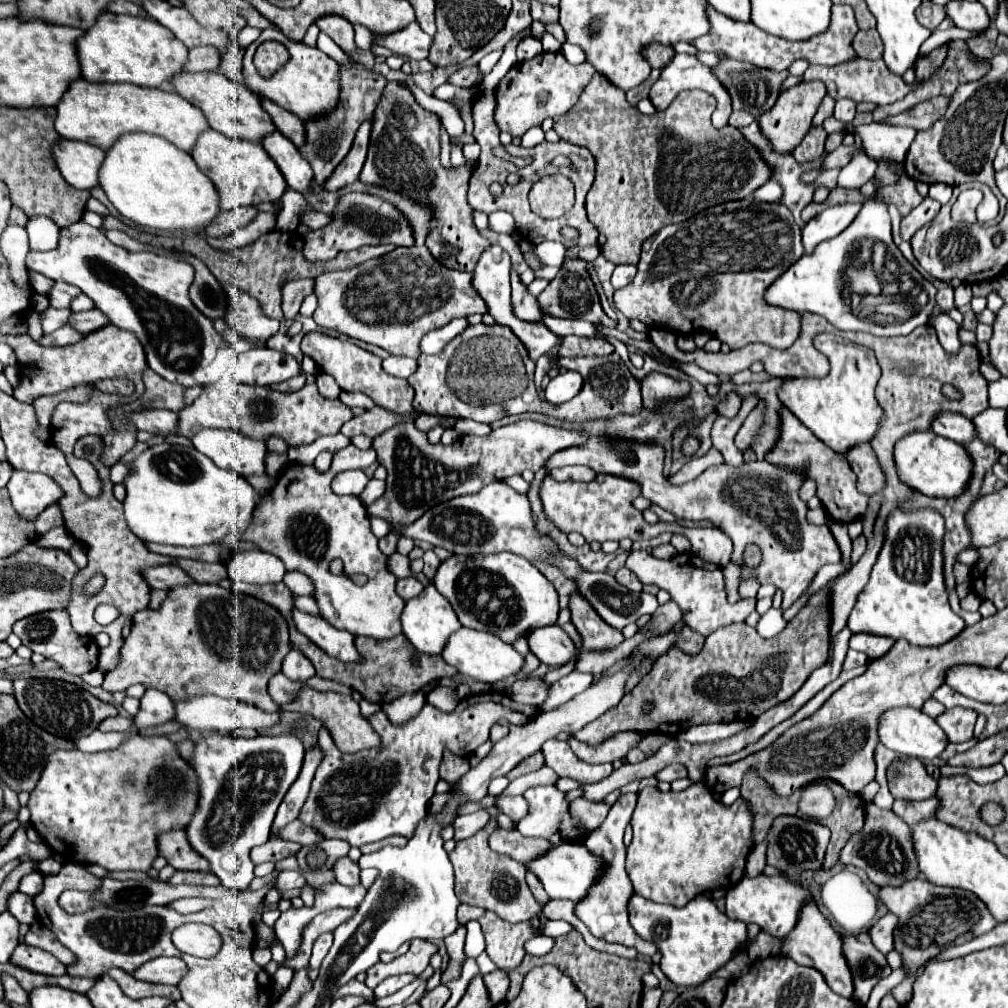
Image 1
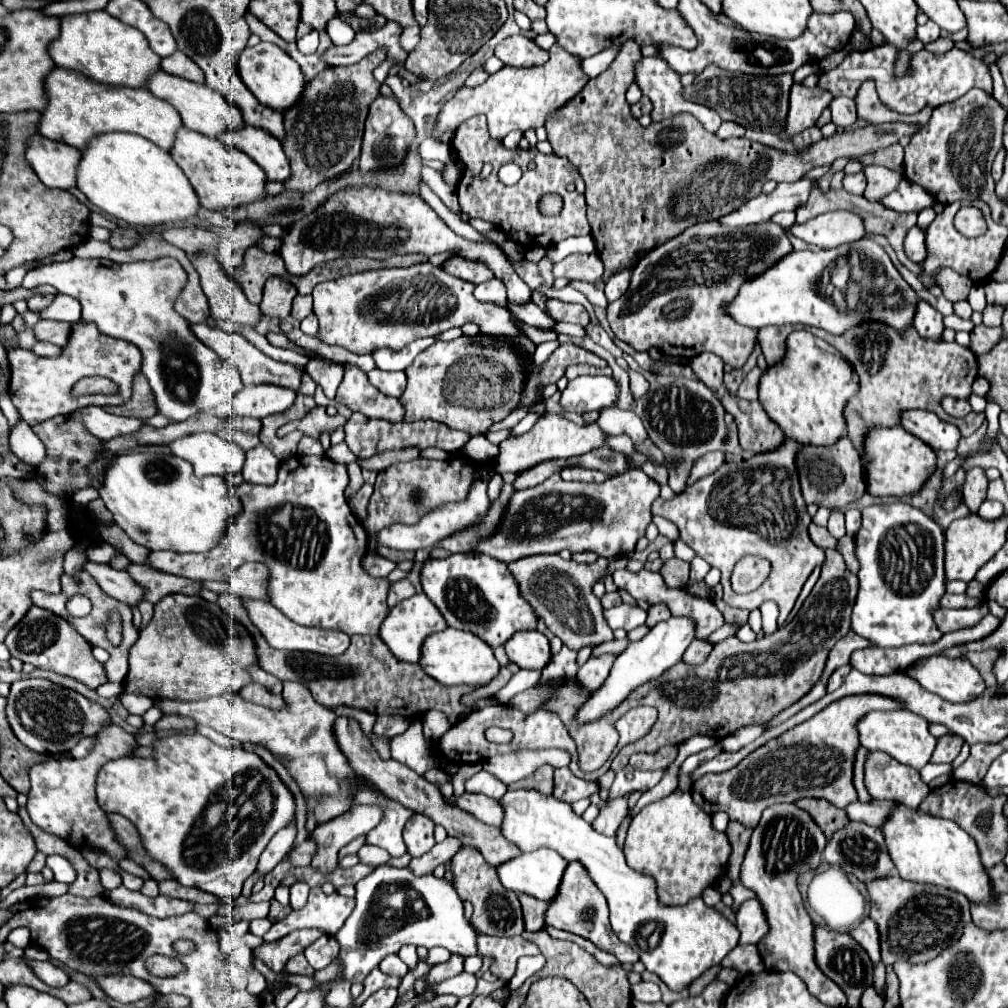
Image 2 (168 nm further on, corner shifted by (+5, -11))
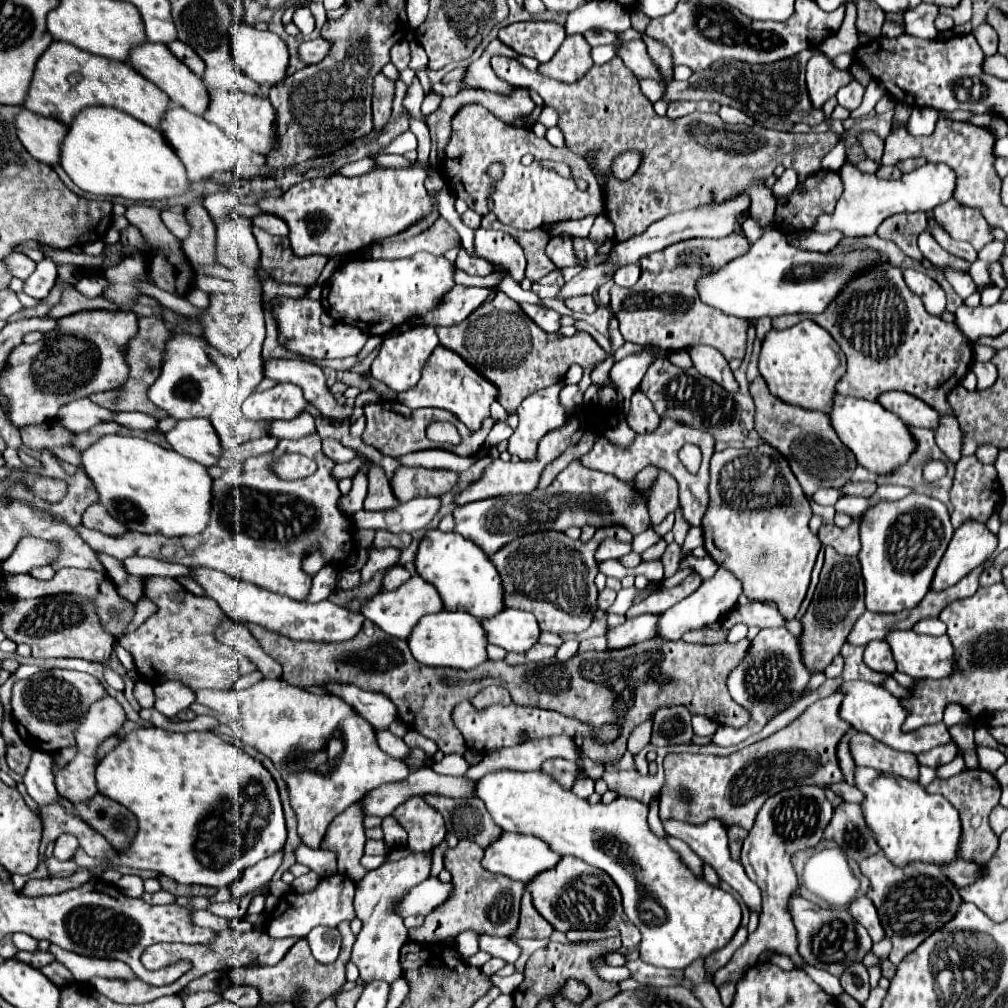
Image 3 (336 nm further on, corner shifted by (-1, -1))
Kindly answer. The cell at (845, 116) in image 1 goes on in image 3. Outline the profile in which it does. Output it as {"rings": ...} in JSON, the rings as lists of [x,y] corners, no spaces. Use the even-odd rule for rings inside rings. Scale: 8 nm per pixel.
{"rings":[[[853,79],[849,85],[845,85],[845,87],[841,87],[841,89],[837,91],[839,105],[845,107],[845,109],[849,109],[849,111],[853,111],[853,109],[859,107],[859,103],[861,103],[861,99],[863,99],[863,93],[865,93],[865,87],[863,87],[859,81]]]}

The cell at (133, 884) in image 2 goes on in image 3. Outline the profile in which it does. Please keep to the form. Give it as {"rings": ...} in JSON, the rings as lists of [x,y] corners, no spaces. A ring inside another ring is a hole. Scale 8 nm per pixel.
{"rings":[[[123,875],[116,885],[128,897],[140,898],[144,893],[143,880],[136,875]]]}

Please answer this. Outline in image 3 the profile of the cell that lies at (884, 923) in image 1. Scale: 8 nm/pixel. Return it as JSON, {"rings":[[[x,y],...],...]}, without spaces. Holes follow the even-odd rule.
{"rings":[[[857,897],[857,899],[849,905],[849,911],[851,911],[853,919],[855,919],[857,923],[861,923],[861,925],[869,931],[873,943],[877,943],[877,941],[881,941],[881,939],[885,937],[885,931],[883,931],[881,923],[879,923],[877,909],[873,907],[871,899],[867,899],[867,897]]]}

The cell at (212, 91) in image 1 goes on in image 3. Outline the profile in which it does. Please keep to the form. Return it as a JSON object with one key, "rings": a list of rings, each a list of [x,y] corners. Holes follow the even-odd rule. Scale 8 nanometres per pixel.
{"rings":[[[141,43],[137,45],[131,53],[129,53],[129,61],[133,65],[133,69],[137,73],[141,73],[145,79],[149,79],[151,83],[155,83],[163,93],[167,93],[167,97],[171,99],[171,103],[181,105],[185,109],[189,109],[195,115],[203,115],[205,109],[209,107],[209,95],[207,95],[207,87],[205,83],[193,75],[171,51],[167,45],[163,43]]]}

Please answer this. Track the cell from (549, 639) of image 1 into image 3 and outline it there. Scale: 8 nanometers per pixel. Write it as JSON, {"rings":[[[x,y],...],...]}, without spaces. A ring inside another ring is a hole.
{"rings":[[[505,607],[493,615],[493,619],[481,619],[489,643],[503,647],[505,651],[525,653],[533,643],[537,643],[541,631],[537,619],[529,611]]]}

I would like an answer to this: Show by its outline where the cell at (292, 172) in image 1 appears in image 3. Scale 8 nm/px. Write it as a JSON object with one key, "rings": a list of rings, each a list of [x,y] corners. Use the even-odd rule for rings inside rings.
{"rings":[[[207,87],[207,91],[209,91],[209,109],[203,115],[207,121],[223,129],[229,139],[241,141],[261,155],[267,155],[273,149],[275,145],[275,109],[271,107],[267,99],[269,87],[261,87],[261,95],[249,95],[243,91],[231,93],[231,91],[221,91],[221,89],[211,89],[211,87]]]}

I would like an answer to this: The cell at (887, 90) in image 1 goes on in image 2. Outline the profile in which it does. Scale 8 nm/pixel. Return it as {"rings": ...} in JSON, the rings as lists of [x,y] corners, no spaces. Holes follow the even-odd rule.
{"rings":[[[881,45],[881,47],[865,49],[865,51],[851,51],[837,69],[821,73],[817,85],[821,89],[827,89],[833,97],[845,95],[855,99],[859,87],[867,79],[871,79],[877,85],[877,95],[881,103],[897,113],[919,113],[923,107],[937,107],[937,105],[955,101],[973,87],[979,87],[991,93],[991,75],[987,65],[965,51],[951,49],[943,55],[933,55],[921,49],[911,57],[909,73],[905,73],[903,77],[893,75],[895,57],[897,57],[897,51],[893,45]]]}

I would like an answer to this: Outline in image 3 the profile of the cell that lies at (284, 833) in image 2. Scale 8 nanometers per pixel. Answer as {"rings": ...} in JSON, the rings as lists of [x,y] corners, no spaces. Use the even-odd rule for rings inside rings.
{"rings":[[[281,851],[269,859],[263,859],[255,867],[249,867],[245,871],[245,875],[237,883],[231,885],[233,899],[243,899],[243,897],[251,895],[253,891],[257,891],[259,887],[263,887],[267,881],[271,881],[271,877],[279,865],[281,865]]]}

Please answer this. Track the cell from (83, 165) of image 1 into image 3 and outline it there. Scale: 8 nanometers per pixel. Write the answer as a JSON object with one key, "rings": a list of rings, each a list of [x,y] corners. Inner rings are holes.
{"rings":[[[21,109],[15,119],[15,129],[19,141],[33,157],[47,165],[59,163],[59,147],[67,133],[67,125],[29,109]]]}

